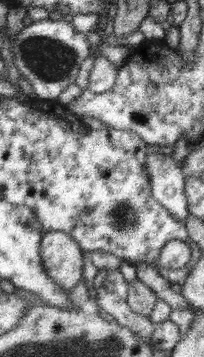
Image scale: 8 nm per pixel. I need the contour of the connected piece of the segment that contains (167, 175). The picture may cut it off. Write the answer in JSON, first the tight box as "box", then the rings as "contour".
{"box":[145,149,187,223],"contour":[[[151,149],[145,154],[145,166],[150,185],[150,194],[178,222],[185,223],[187,211],[186,197],[183,193],[184,172],[172,157],[159,154]]]}

